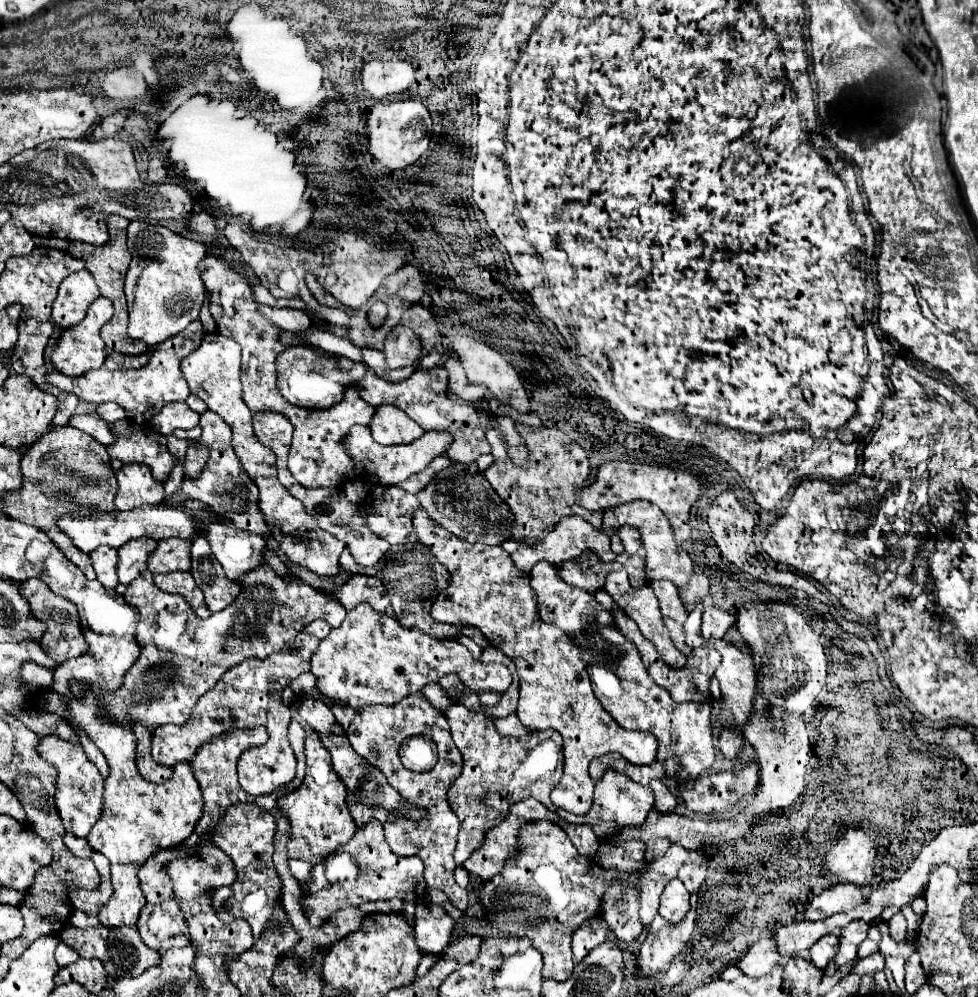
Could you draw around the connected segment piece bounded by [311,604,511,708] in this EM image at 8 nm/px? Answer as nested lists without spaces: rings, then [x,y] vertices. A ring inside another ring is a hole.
[[[357,604],[357,608],[349,610],[343,624],[339,628],[333,628],[325,640],[321,640],[319,648],[311,656],[311,674],[317,678],[317,690],[327,698],[341,704],[349,704],[353,708],[359,708],[361,704],[397,704],[414,692],[421,691],[421,684],[429,684],[439,680],[445,674],[457,674],[465,686],[469,686],[475,692],[505,692],[511,684],[511,674],[503,664],[481,664],[479,660],[473,660],[469,650],[449,638],[433,638],[421,630],[415,628],[403,628],[397,618],[375,612],[369,608],[369,604]]]

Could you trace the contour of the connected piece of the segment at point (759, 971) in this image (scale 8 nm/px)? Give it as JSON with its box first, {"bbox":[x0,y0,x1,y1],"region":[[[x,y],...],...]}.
{"bbox":[739,938,783,978],"region":[[[763,938],[749,948],[749,952],[741,958],[739,968],[749,978],[761,978],[781,962],[783,962],[783,956],[777,952],[777,944],[773,944],[773,938]]]}

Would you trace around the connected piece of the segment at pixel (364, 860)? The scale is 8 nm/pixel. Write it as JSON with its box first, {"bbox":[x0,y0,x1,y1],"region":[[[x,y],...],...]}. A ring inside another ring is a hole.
{"bbox":[301,820,425,928],"region":[[[369,820],[365,826],[361,826],[357,830],[357,834],[353,836],[353,840],[349,840],[343,848],[339,848],[339,852],[327,856],[321,864],[313,866],[311,872],[311,882],[305,884],[301,882],[307,898],[305,898],[305,916],[309,920],[311,926],[321,928],[325,924],[325,920],[329,920],[337,910],[343,910],[347,906],[359,906],[363,902],[371,902],[371,900],[389,900],[389,898],[399,898],[399,900],[407,900],[407,902],[423,902],[425,900],[425,882],[423,882],[423,862],[419,856],[397,856],[391,852],[385,836],[383,836],[383,826],[379,820]]]}

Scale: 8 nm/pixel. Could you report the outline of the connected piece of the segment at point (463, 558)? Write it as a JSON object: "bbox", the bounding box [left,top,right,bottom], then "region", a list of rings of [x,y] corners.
{"bbox":[413,508,657,814],"region":[[[425,508],[413,512],[413,528],[418,542],[431,549],[451,572],[451,584],[439,594],[431,608],[437,622],[453,626],[473,626],[509,656],[519,672],[519,720],[531,730],[553,728],[563,736],[565,768],[559,784],[551,792],[557,808],[571,814],[585,814],[593,802],[593,780],[589,778],[589,762],[603,754],[615,752],[631,764],[651,764],[657,756],[657,740],[649,732],[625,730],[601,708],[593,696],[589,674],[575,642],[557,626],[545,624],[537,616],[537,596],[529,588],[529,576],[521,574],[509,554],[501,546],[469,544],[445,530],[429,518]]]}

